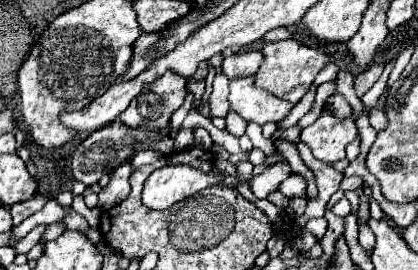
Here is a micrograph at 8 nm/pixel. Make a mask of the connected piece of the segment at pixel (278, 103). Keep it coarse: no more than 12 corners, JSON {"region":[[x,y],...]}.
{"region":[[252,75],[230,81],[230,109],[264,125],[294,107],[254,85]]}

